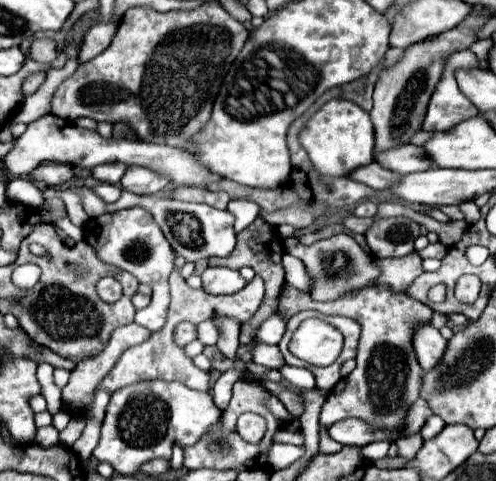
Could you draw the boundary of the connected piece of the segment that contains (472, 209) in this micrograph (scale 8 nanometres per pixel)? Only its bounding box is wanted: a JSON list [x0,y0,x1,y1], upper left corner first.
[460,200,480,224]

